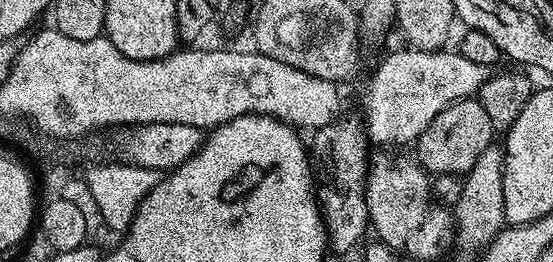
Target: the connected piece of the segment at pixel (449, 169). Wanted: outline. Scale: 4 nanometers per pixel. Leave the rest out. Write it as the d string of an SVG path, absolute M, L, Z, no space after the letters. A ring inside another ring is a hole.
M473 96L463 98L450 108L442 108L434 120L422 132L422 136L417 138L414 143L414 157L429 175L437 176L440 174L465 175L474 168L474 160L486 152L488 146L493 145L494 131L490 124L490 116L486 116L486 108L482 108L479 97Z

